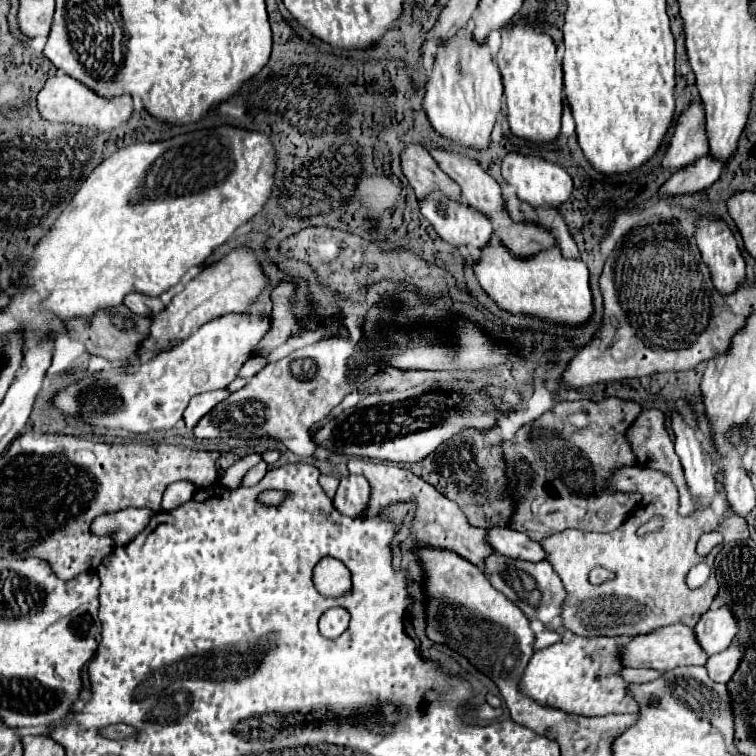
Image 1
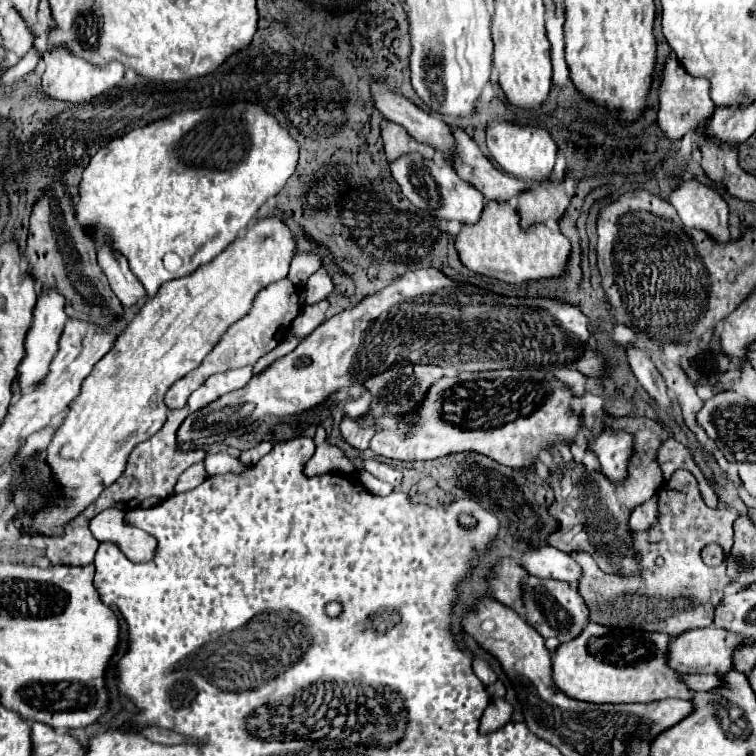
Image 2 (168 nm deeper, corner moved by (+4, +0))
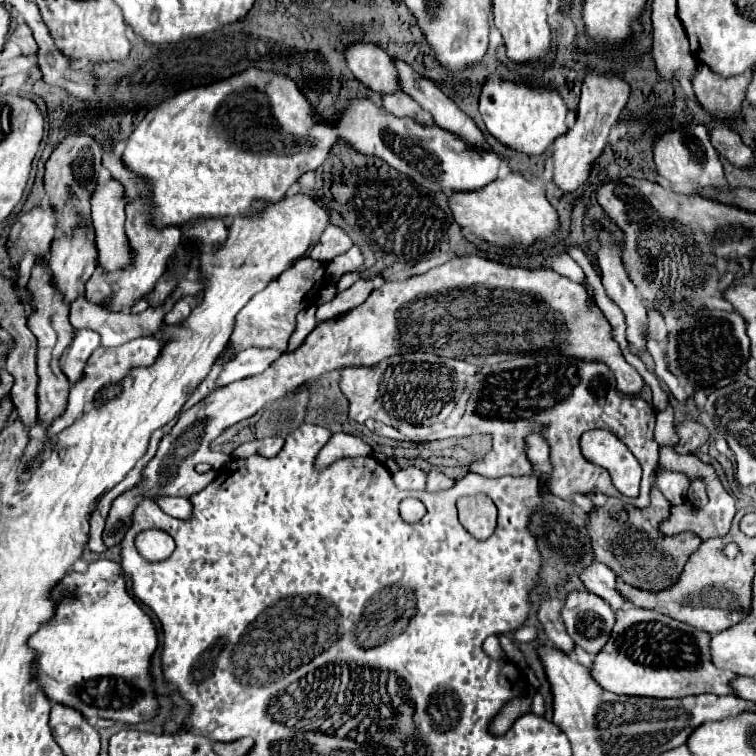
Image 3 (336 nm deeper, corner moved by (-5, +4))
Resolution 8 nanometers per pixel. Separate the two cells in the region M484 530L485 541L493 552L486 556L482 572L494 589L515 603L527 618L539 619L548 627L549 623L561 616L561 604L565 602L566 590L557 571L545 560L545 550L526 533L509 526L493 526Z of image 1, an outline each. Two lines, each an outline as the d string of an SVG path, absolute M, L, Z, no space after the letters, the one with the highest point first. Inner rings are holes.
M493 526L485 528L486 538L490 548L508 558L525 561L545 560L545 550L541 545L528 537L526 533L511 529L511 527Z
M493 551L490 556L486 556L482 572L494 589L515 603L527 618L539 619L548 627L549 623L561 616L561 604L565 602L566 590L561 577L548 561L515 560Z

